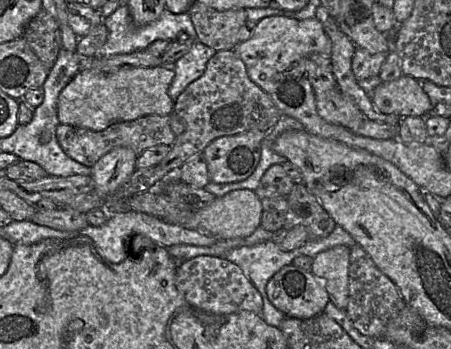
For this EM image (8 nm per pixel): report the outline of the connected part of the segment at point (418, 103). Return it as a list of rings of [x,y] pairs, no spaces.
[[[402,74],[398,79],[381,82],[371,93],[375,109],[398,117],[426,117],[431,102],[420,81]]]

